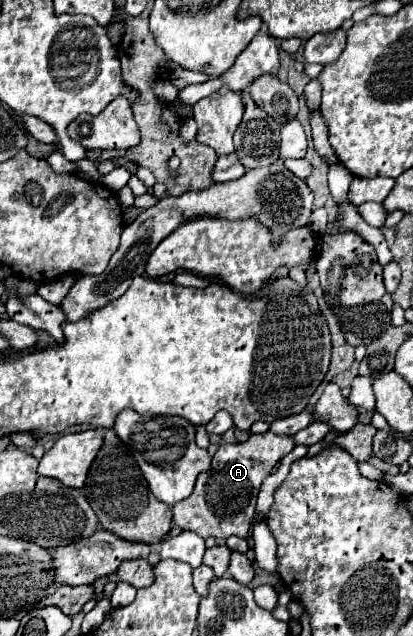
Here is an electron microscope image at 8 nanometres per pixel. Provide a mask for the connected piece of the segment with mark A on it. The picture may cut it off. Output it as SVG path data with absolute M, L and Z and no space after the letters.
M274 432L252 434L242 444L220 444L212 458L212 470L198 476L194 492L172 506L174 526L182 530L196 532L202 538L214 536L226 540L228 536L248 538L250 522L256 512L256 496L262 480L272 472L272 468L294 448L294 438Z

